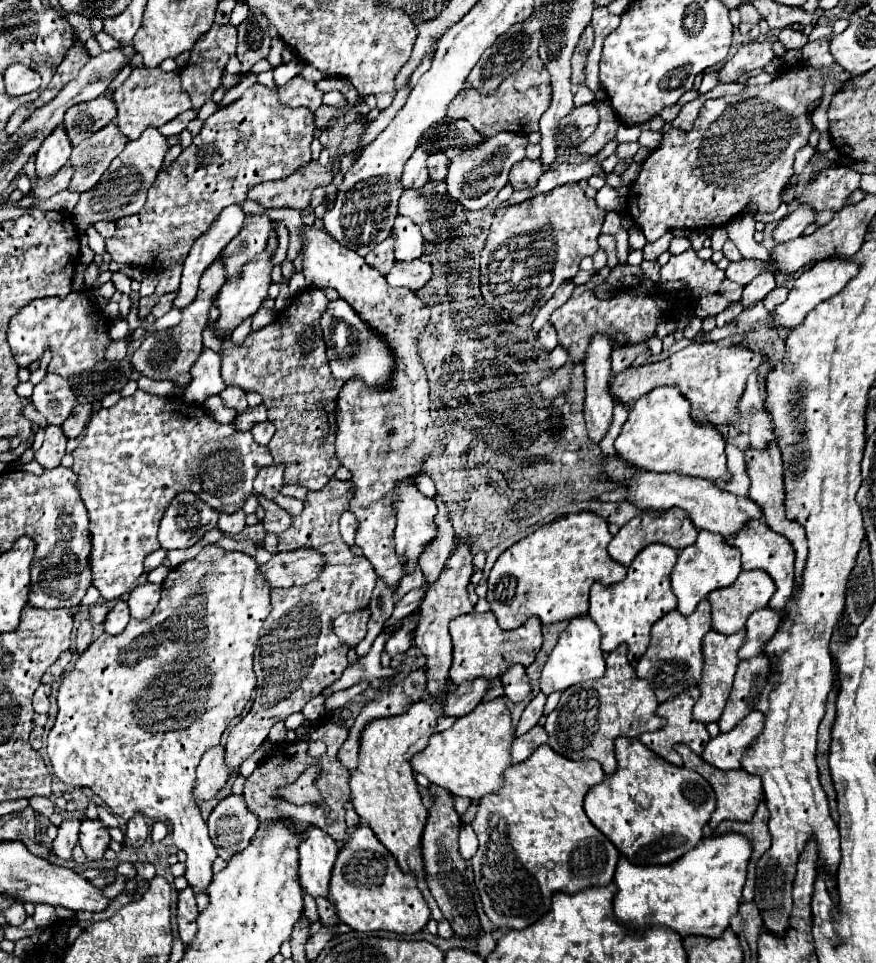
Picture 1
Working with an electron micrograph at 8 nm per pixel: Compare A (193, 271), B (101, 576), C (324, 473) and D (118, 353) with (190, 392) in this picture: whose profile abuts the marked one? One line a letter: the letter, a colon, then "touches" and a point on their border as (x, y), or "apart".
A: apart
B: touches (188, 403)
C: touches (221, 376)
D: apart

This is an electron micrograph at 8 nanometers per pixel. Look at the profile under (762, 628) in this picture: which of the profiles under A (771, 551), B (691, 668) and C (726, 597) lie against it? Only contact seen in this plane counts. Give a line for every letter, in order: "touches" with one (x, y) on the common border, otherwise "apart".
A: touches (774, 610)
B: apart
C: touches (752, 613)

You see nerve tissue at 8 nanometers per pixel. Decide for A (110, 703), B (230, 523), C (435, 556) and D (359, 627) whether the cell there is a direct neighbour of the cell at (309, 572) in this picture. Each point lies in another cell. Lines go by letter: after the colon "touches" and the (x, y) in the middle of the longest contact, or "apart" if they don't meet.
A: touches (266, 578)
B: apart
C: apart
D: apart

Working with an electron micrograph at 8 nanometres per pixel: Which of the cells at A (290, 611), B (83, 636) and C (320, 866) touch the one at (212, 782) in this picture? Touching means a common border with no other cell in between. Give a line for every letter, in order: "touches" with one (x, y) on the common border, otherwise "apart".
A: touches (226, 761)
B: apart
C: apart

